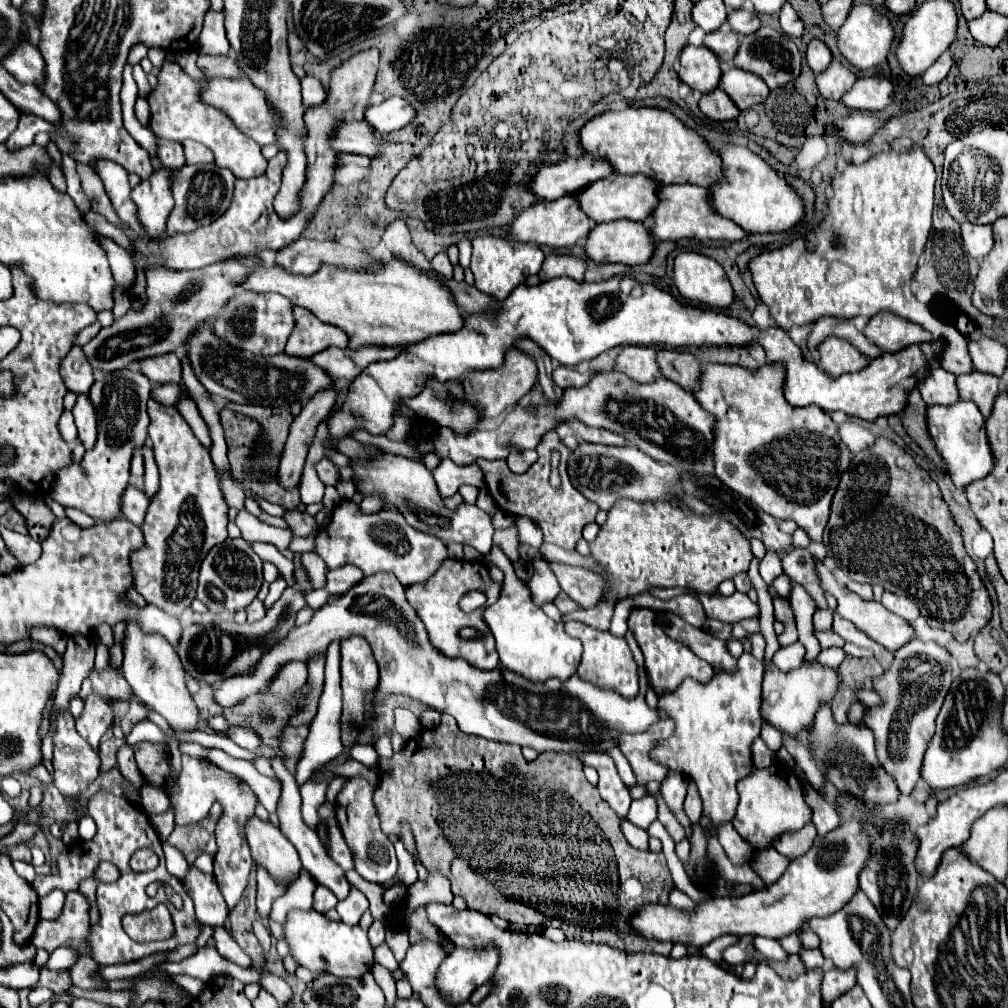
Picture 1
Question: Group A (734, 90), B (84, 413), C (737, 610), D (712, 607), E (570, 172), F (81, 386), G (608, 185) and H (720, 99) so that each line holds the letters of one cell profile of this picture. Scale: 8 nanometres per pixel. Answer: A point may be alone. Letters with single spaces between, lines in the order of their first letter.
A
B
C D
E
F
G
H

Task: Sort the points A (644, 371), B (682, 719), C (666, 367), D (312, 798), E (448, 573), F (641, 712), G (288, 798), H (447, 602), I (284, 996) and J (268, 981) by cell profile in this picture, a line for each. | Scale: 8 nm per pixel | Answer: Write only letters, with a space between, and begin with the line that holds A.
A
B
C
D
E H
F
G
I J

